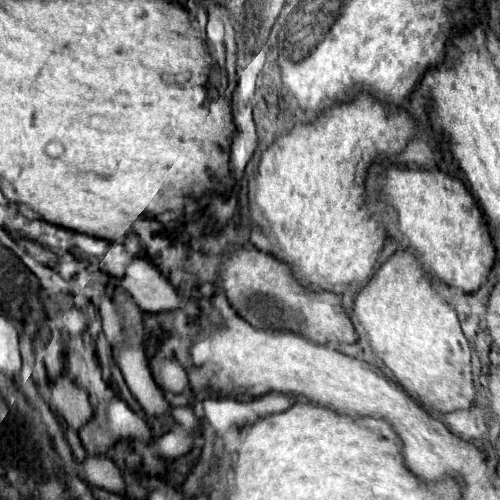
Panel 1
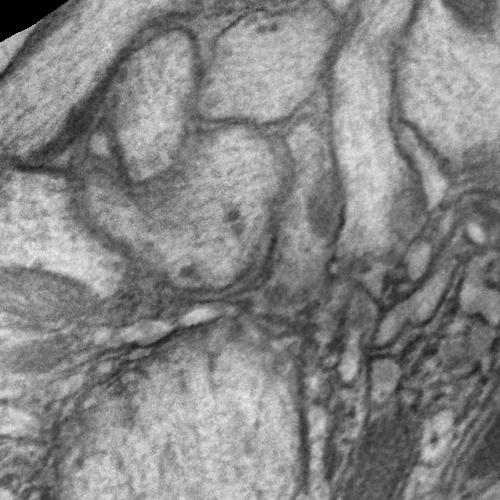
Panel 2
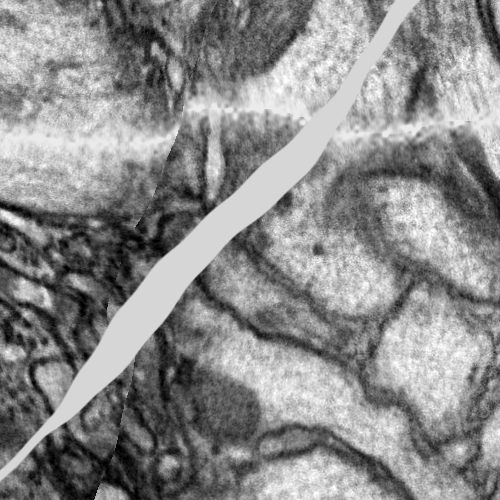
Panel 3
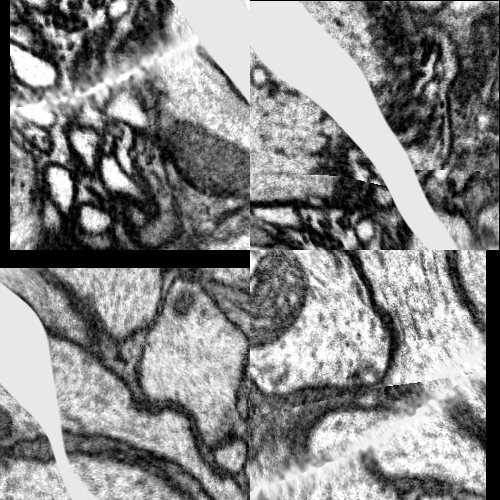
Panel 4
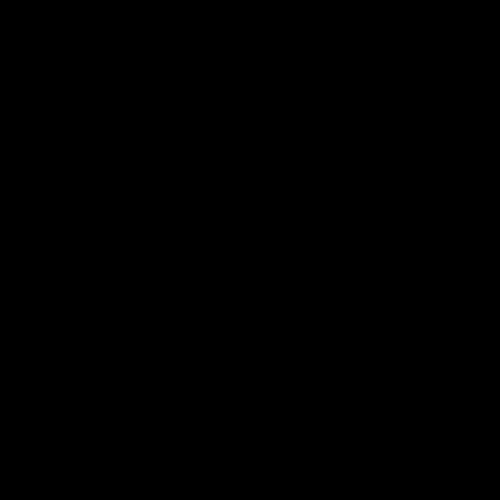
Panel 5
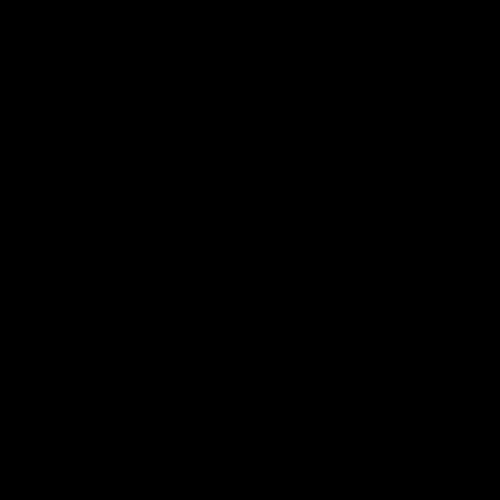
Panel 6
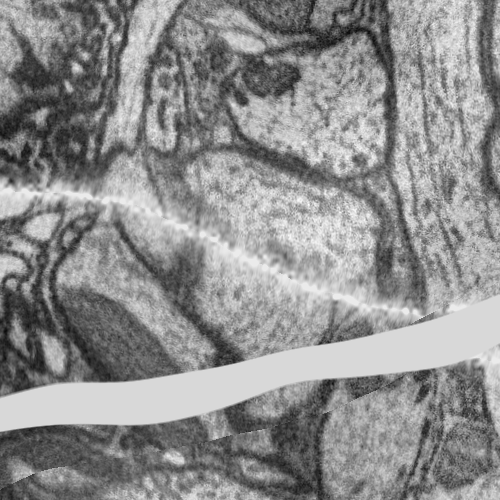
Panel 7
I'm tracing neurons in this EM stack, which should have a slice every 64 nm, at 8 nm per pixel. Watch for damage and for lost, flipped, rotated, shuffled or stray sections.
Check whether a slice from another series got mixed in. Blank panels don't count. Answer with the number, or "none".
none

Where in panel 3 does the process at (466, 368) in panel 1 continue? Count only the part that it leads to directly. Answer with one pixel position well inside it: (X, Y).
(433, 359)

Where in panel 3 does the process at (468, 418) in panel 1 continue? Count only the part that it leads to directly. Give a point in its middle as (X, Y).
(458, 455)

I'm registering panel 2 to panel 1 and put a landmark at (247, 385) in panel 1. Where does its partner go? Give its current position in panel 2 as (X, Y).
(401, 175)

